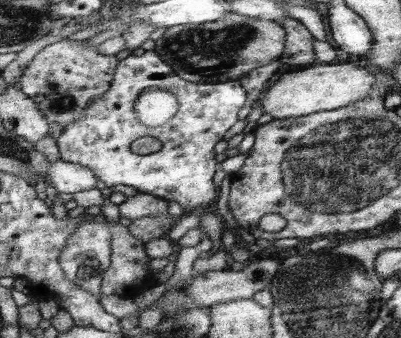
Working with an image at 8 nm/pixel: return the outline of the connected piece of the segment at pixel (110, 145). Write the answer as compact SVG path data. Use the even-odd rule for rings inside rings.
M148 50L142 56L126 56L116 65L110 90L95 96L85 108L85 115L72 121L63 128L56 140L62 161L72 162L92 169L108 187L124 184L132 192L150 193L154 196L170 201L175 200L183 207L185 212L192 212L197 208L214 209L214 200L218 196L214 184L216 172L216 154L214 146L224 138L224 134L236 124L238 110L246 102L245 87L239 80L208 83L190 82L183 79L168 63L164 62L154 50ZM149 86L159 86L173 92L179 100L178 112L162 126L150 128L142 124L135 115L134 103L138 95ZM141 136L153 136L162 142L162 147L155 153L145 156L130 151L130 144Z

